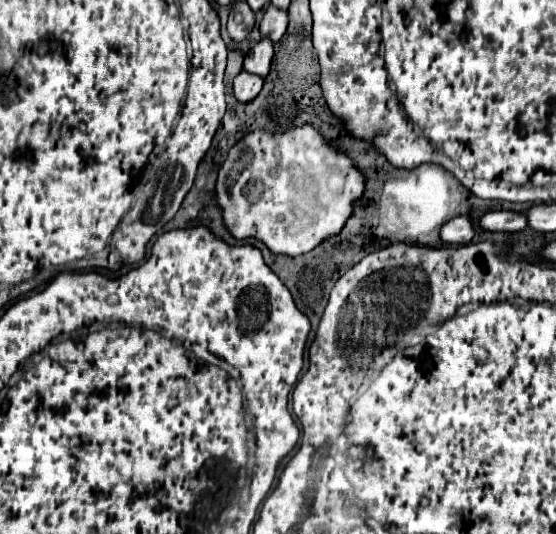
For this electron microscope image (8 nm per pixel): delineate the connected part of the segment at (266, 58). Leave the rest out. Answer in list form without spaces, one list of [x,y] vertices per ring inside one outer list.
[[[260,40],[244,58],[244,72],[252,72],[256,76],[260,76],[262,80],[268,76],[270,72],[270,62],[272,62],[272,42],[270,40]]]

